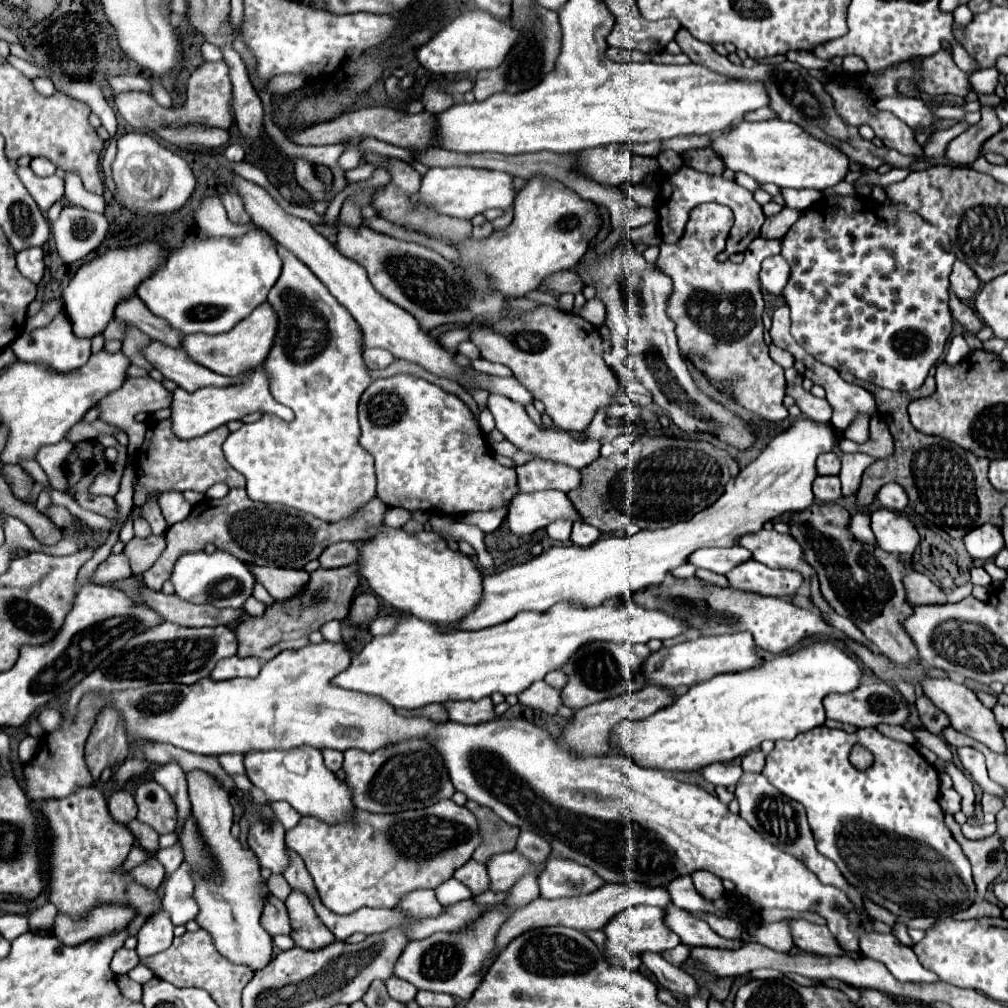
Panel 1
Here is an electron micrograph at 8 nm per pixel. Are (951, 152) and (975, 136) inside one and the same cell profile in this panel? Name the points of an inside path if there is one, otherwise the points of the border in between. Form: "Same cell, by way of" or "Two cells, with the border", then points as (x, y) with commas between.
Same cell, by way of (966, 149)

